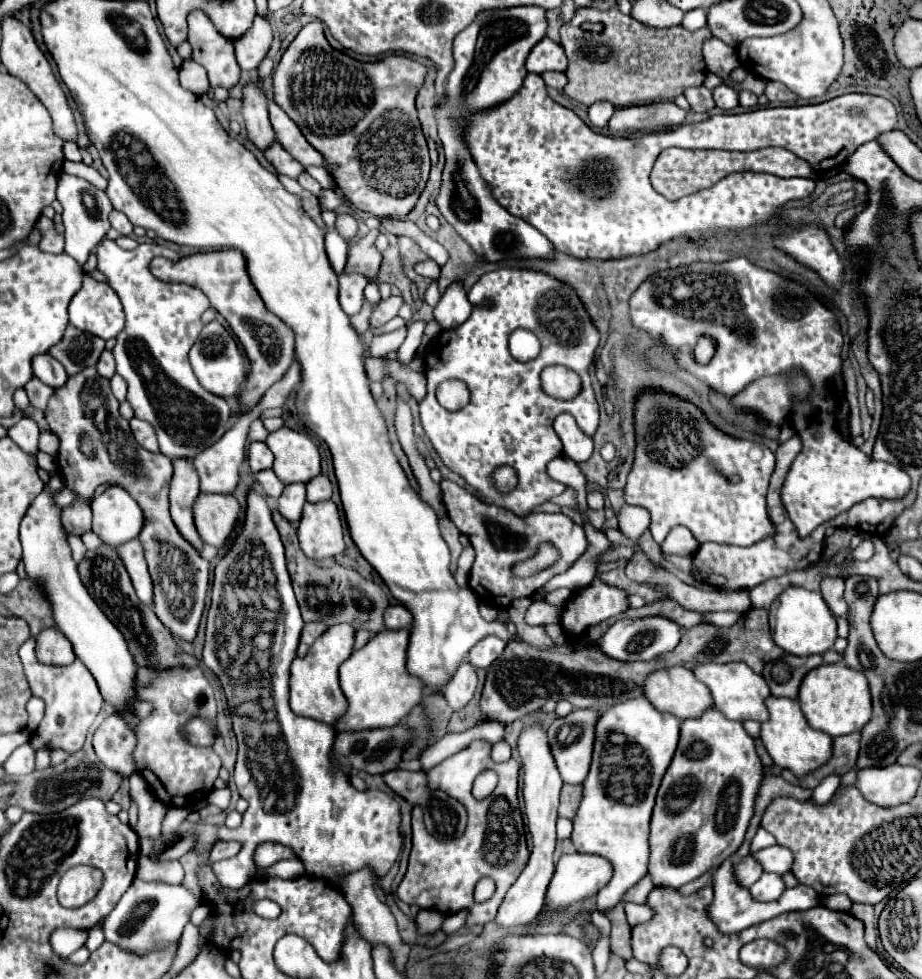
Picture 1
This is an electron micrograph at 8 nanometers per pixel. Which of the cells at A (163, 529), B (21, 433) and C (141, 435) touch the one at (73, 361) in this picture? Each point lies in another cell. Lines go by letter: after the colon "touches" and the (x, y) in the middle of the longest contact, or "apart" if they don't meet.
A: touches (82, 370)
B: apart
C: apart

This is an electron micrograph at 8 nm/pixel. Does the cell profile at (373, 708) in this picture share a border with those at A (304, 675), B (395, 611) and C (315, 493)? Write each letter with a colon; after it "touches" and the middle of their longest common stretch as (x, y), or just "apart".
A: touches (341, 689)
B: touches (397, 629)
C: apart

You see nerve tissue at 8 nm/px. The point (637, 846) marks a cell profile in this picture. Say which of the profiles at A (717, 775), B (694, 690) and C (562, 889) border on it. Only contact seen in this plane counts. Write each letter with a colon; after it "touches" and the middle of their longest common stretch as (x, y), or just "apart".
A: touches (656, 796)
B: touches (660, 710)
C: touches (606, 859)

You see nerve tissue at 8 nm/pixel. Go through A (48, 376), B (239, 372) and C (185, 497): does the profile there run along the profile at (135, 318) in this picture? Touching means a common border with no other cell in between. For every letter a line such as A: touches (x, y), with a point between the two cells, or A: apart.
A: apart
B: touches (194, 372)
C: touches (181, 458)

